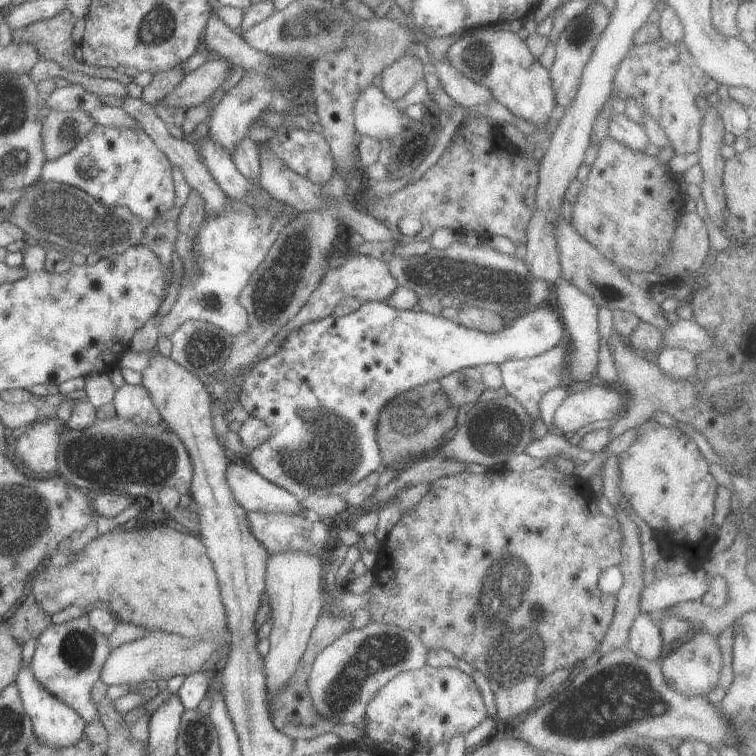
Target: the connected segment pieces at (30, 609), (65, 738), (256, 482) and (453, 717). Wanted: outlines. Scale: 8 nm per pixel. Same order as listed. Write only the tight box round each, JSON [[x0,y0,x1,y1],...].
[[5,592,51,646],[14,664,86,750],[225,461,301,514],[363,664,487,754]]

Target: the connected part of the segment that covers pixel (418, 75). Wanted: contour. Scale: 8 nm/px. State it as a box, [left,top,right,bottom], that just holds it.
[381,54,429,101]

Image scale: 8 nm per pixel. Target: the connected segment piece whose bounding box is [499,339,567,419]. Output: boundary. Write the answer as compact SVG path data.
M566 341L553 345L537 356L525 359L511 359L499 363L501 382L504 391L521 398L520 405L533 418L539 417L539 399L545 392L564 383L567 370L565 370L565 359L567 353Z

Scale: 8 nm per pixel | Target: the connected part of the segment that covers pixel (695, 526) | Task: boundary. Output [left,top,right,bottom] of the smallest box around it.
[617,418,718,568]

